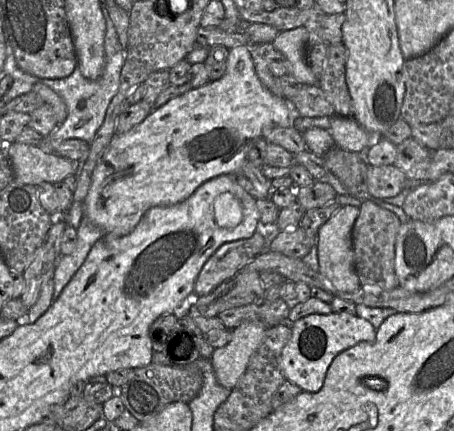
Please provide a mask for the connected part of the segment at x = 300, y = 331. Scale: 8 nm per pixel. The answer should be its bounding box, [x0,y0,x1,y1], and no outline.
[281,313,376,393]

